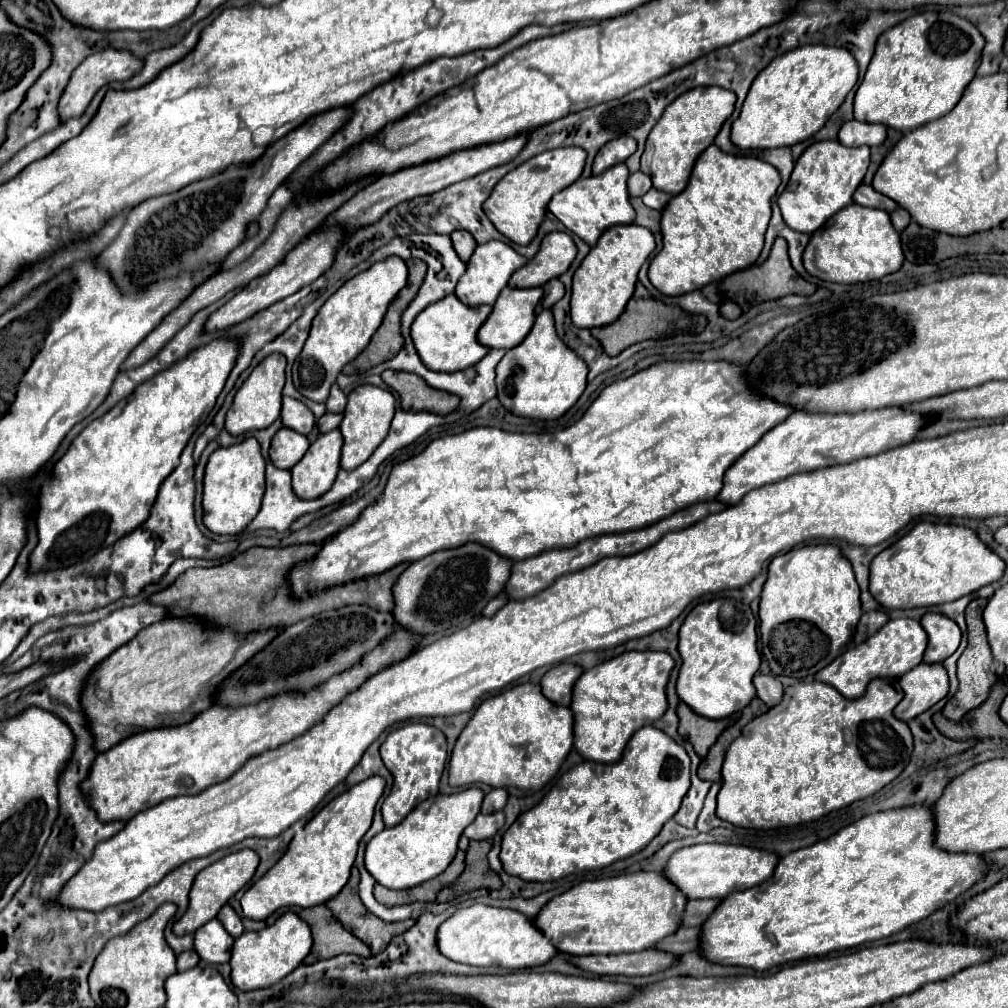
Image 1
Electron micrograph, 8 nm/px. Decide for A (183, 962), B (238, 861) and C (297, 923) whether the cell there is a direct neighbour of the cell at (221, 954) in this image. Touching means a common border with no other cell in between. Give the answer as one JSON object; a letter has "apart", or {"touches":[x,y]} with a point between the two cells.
{"A":{"touches":[197,953]},"B":{"touches":[204,924]},"C":{"touches":[230,950]}}

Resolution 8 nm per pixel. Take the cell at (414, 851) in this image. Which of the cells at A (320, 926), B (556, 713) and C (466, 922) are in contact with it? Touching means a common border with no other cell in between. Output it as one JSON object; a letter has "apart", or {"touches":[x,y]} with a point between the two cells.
{"A":"apart","B":{"touches":[468,786]},"C":"apart"}

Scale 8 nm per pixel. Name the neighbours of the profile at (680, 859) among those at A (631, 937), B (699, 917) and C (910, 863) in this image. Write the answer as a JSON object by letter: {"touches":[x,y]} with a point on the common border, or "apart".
{"A":{"touches":[676,885]},"B":{"touches":[707,897]},"C":{"touches":[757,884]}}

